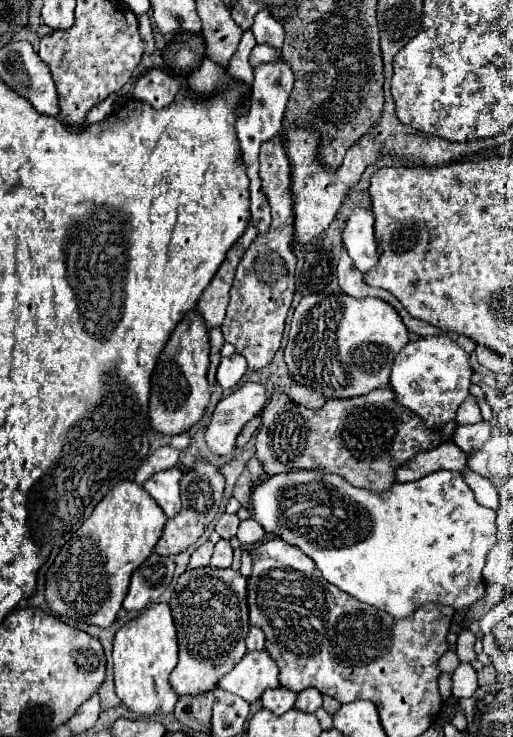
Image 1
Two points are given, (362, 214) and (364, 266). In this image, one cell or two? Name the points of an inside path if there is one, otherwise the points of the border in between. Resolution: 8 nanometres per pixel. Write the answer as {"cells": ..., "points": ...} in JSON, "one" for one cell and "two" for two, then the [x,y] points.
{"cells":"one","points":[[365,236],[357,258]]}

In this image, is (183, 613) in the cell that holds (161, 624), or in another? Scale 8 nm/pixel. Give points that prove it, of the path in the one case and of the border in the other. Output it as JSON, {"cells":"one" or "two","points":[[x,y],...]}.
{"cells":"two","points":[[169,603],[174,625],[176,626],[178,642],[178,662],[172,673],[170,673],[169,682],[174,693],[179,698]]}

